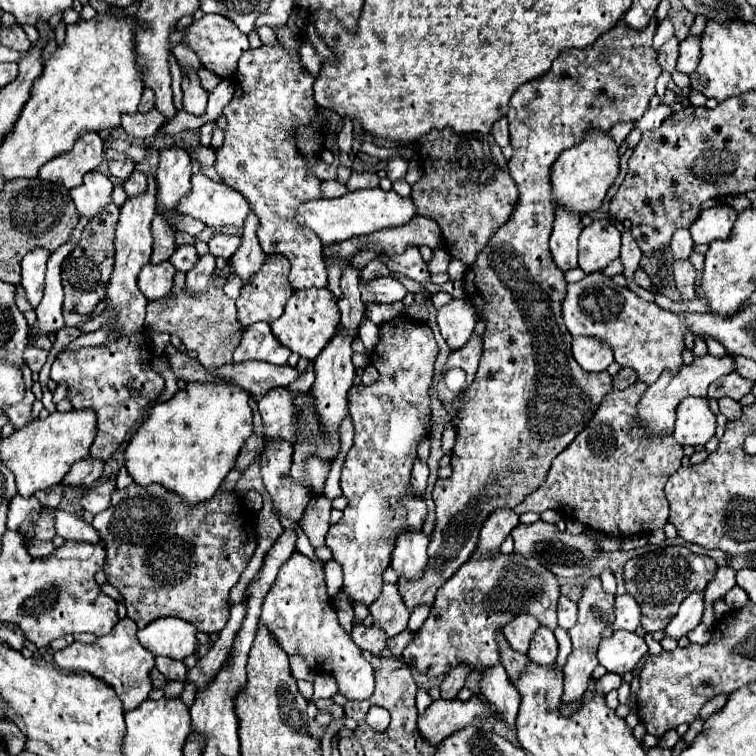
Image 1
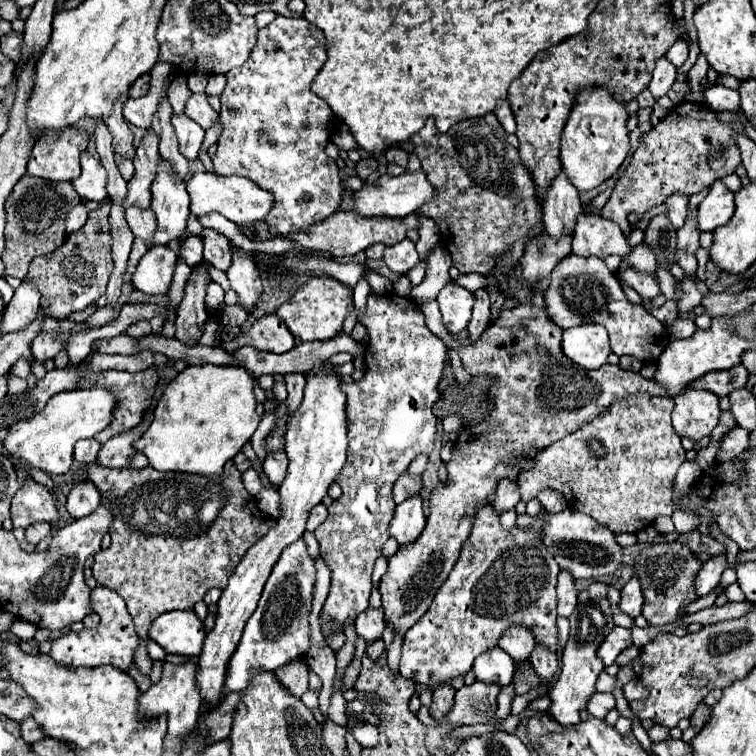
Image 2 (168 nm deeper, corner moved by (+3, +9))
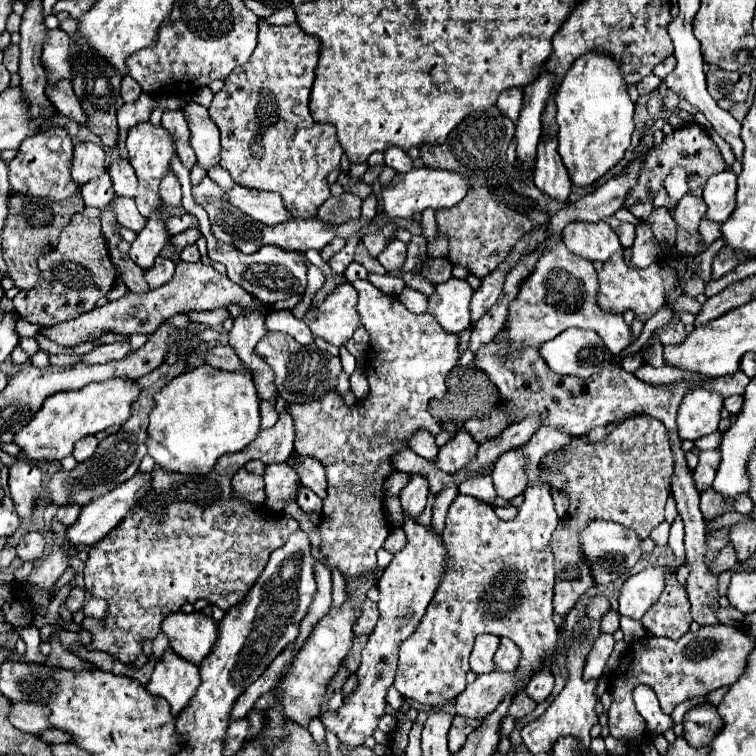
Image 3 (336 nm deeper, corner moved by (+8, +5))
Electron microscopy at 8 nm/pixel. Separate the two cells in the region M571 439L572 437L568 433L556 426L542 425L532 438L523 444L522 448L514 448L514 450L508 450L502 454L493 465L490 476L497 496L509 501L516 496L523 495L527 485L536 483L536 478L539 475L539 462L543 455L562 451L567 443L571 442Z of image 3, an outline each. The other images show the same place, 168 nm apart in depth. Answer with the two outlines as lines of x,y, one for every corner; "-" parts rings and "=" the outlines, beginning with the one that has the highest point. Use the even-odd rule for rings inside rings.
542,425
533,437
523,444
522,452
527,461
528,485
536,483
539,475
539,462
544,454
562,451
572,437
556,426
=
514,448
502,454
493,465
490,476
497,496
509,501
523,495
528,485
526,467
527,461
521,448

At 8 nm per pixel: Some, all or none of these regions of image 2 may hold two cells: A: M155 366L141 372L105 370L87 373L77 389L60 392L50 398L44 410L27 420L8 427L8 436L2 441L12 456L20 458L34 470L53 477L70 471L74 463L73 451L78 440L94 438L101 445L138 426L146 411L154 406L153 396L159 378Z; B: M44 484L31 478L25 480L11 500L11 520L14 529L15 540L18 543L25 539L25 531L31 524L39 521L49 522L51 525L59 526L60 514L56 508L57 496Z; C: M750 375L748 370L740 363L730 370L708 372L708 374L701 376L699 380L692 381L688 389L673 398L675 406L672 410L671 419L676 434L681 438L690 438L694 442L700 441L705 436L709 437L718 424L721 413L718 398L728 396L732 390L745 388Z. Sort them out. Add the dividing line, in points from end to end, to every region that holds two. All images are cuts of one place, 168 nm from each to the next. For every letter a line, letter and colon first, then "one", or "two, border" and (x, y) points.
A: two, border (77, 389), (89, 386), (102, 387), (115, 397), (111, 419), (93, 437)
B: one
C: two, border (689, 387), (707, 389), (718, 397)

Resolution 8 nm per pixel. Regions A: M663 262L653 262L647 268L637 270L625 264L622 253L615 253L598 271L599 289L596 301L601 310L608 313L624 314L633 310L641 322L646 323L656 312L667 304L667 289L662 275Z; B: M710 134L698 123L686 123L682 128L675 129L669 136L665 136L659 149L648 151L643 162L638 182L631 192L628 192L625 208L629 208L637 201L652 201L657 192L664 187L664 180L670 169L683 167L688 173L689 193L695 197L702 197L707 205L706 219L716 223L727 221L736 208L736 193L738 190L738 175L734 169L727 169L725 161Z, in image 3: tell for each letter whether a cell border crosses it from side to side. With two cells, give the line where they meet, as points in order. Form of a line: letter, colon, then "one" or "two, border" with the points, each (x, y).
A: one
B: two, border (725, 169), (714, 173), (705, 182), (701, 189), (702, 196)

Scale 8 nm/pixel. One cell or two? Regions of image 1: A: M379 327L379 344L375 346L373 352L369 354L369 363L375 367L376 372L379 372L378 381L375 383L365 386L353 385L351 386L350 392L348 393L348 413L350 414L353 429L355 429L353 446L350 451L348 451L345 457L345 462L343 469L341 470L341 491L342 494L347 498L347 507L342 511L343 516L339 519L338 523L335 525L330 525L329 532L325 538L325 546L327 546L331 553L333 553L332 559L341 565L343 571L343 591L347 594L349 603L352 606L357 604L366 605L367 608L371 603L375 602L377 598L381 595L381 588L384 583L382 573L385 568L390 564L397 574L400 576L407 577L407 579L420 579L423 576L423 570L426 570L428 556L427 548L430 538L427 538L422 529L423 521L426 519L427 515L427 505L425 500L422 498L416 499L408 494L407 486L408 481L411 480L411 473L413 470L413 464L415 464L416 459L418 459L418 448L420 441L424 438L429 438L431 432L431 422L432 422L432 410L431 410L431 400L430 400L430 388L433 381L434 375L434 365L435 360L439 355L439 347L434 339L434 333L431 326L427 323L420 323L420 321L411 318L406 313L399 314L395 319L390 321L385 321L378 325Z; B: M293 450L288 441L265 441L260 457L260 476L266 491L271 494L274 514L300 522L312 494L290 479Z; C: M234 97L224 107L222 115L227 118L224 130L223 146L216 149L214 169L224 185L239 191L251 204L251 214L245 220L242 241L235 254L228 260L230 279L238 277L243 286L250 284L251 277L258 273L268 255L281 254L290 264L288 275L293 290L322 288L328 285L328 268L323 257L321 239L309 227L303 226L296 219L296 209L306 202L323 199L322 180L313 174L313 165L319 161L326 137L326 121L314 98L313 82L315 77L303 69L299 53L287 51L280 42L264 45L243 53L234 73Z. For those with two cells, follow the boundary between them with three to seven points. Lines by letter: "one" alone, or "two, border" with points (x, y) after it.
A: two, border (420, 530), (406, 529), (395, 538), (390, 564)
B: one
C: two, border (253, 211), (258, 221), (255, 236), (259, 247), (266, 254)

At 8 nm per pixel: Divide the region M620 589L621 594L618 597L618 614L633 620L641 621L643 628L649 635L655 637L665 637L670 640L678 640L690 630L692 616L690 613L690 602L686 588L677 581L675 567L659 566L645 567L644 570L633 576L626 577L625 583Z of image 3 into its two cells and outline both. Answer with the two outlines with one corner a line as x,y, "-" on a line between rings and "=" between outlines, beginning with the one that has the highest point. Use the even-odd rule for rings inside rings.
645,567
633,576
626,577
618,597
618,614
633,620
641,620
647,610
659,600
666,586
666,578
675,567
=
670,573
659,600
640,620
649,635
678,640
690,630
692,616
686,588

